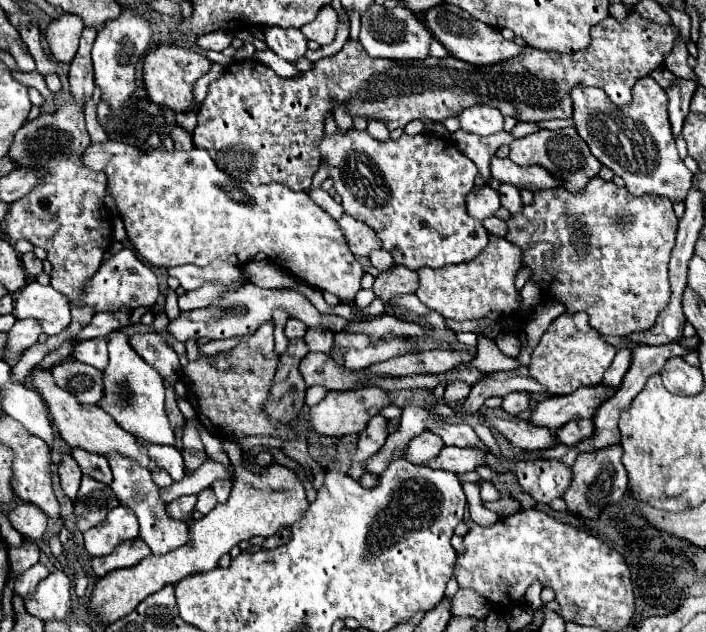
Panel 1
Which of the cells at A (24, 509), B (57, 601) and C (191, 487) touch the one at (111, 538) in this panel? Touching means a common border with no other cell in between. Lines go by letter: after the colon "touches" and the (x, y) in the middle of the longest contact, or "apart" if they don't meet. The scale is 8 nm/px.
A: apart
B: apart
C: apart

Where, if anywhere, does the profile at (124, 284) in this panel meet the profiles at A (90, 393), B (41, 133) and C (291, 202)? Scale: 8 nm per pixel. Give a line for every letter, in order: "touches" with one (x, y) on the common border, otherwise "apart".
A: apart
B: touches (83, 290)
C: touches (142, 258)

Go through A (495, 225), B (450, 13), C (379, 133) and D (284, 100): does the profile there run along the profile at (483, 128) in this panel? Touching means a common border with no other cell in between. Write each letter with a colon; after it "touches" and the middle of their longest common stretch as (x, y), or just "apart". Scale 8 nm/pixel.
A: apart
B: apart
C: apart
D: touches (487, 105)

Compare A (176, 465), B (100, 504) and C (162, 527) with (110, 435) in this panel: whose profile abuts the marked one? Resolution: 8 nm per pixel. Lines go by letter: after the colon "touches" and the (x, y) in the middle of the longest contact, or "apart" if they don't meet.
A: touches (144, 449)
B: apart
C: touches (130, 457)

